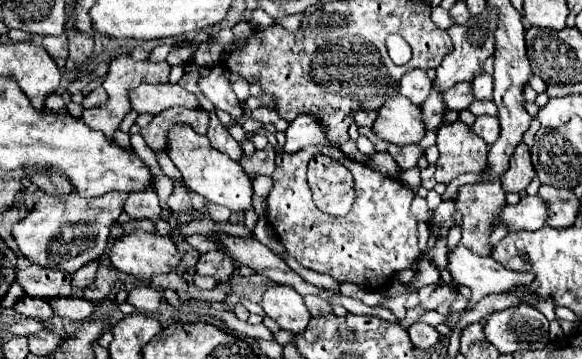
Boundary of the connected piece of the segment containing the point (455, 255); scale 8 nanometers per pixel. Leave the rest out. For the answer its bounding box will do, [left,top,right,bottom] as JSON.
[449,245,535,303]

